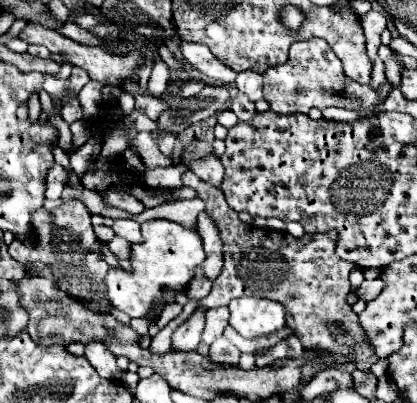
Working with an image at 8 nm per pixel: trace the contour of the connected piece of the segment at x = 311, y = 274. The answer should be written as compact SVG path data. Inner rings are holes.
M192 170L182 174L182 186L192 188L198 198L204 200L204 212L218 226L224 242L224 268L214 280L212 292L196 304L196 310L226 306L232 302L232 298L242 296L276 300L284 304L286 324L294 328L294 334L300 338L304 348L344 352L344 356L354 356L360 370L370 370L370 366L376 362L376 354L364 344L358 316L346 304L346 294L350 292L350 270L360 266L346 262L336 254L336 232L316 232L294 238L288 232L244 224L238 218L238 212L232 212L232 208L224 204L224 194L218 188L204 184ZM332 324L348 324L350 328L334 332ZM338 340L350 340L352 346L338 348Z

